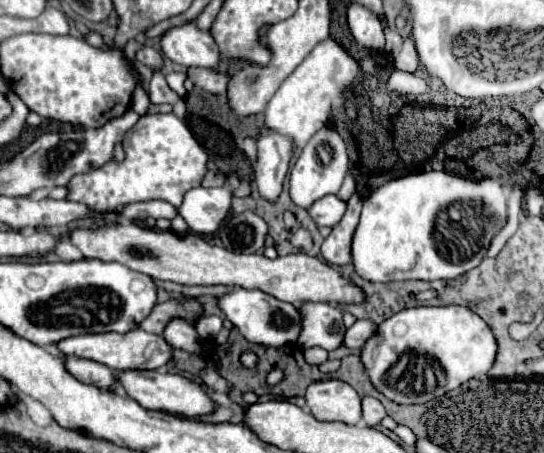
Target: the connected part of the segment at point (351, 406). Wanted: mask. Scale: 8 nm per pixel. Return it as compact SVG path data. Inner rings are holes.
M339 379L315 381L307 387L307 407L319 421L341 421L347 425L361 423L361 397Z

